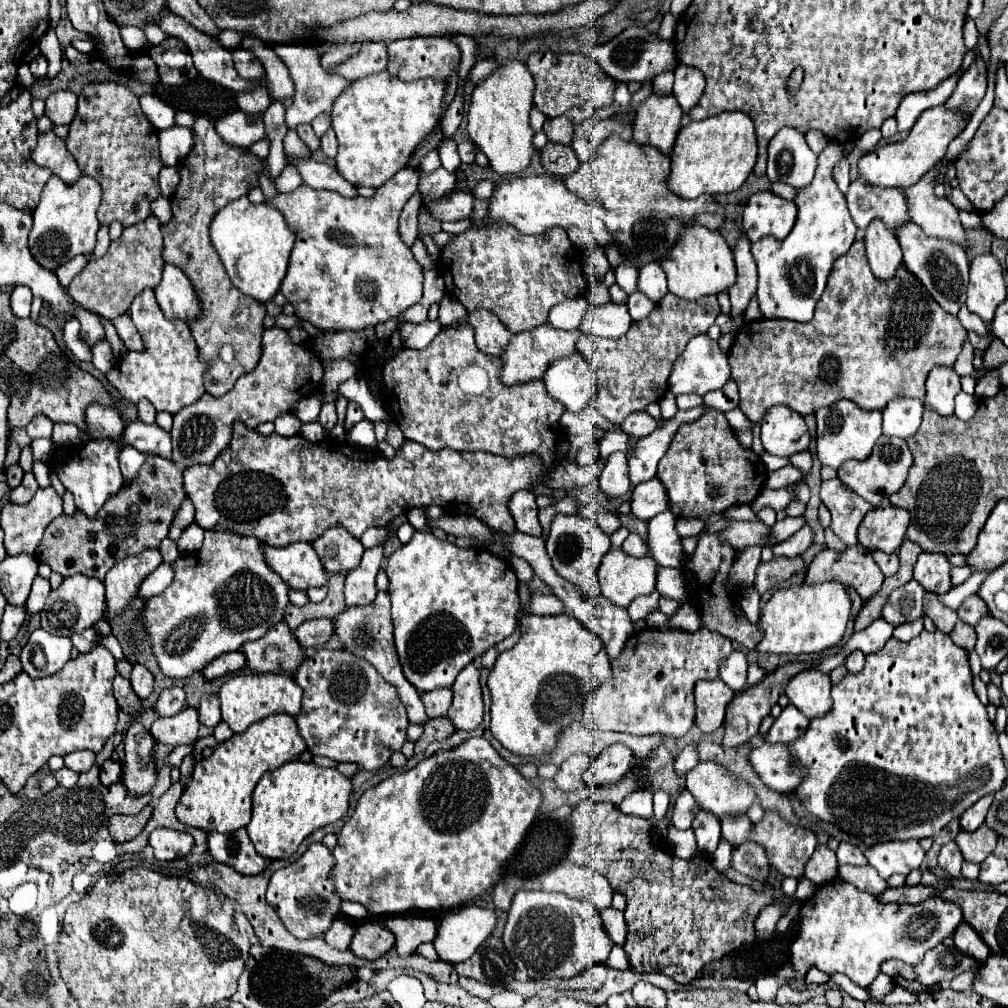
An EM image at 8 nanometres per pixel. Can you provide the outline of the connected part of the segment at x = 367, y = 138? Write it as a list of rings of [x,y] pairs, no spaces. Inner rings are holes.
[[[381,71],[377,75],[369,75],[365,79],[355,81],[353,87],[347,89],[335,101],[335,107],[333,107],[333,113],[331,113],[333,129],[335,129],[337,139],[339,139],[339,151],[337,151],[337,157],[335,157],[335,167],[341,173],[341,177],[345,177],[355,187],[367,185],[367,187],[377,189],[387,179],[391,179],[393,173],[403,169],[407,165],[411,151],[435,127],[437,117],[439,117],[439,109],[441,109],[443,91],[445,91],[445,85],[437,83],[433,79],[421,79],[421,81],[407,83],[407,81],[397,81],[387,71]]]

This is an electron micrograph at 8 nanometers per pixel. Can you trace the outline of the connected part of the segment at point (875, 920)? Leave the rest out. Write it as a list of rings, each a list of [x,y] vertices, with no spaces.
[[[831,881],[821,885],[817,893],[803,903],[799,921],[789,929],[793,935],[793,967],[801,975],[805,975],[809,967],[817,967],[825,973],[845,973],[855,985],[867,987],[879,975],[883,961],[901,959],[909,965],[917,965],[927,949],[953,937],[961,923],[961,909],[941,897],[929,897],[917,905],[883,905],[871,893],[863,893],[843,881]]]

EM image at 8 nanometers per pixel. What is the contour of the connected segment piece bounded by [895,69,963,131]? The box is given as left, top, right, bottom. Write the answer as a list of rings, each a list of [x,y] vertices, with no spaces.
[[[963,69],[955,71],[953,75],[949,75],[945,81],[941,81],[935,89],[931,91],[919,91],[919,93],[909,93],[903,97],[899,109],[897,109],[897,125],[899,131],[909,131],[917,119],[919,113],[923,113],[927,107],[935,107],[941,105],[945,99],[951,97],[951,93],[955,91],[955,85],[961,77]]]

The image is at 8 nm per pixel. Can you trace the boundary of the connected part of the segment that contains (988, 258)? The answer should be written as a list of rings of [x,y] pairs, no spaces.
[[[991,253],[979,255],[971,261],[971,275],[967,287],[967,307],[979,315],[987,325],[993,321],[995,309],[1005,299],[1005,283],[1001,265]]]

